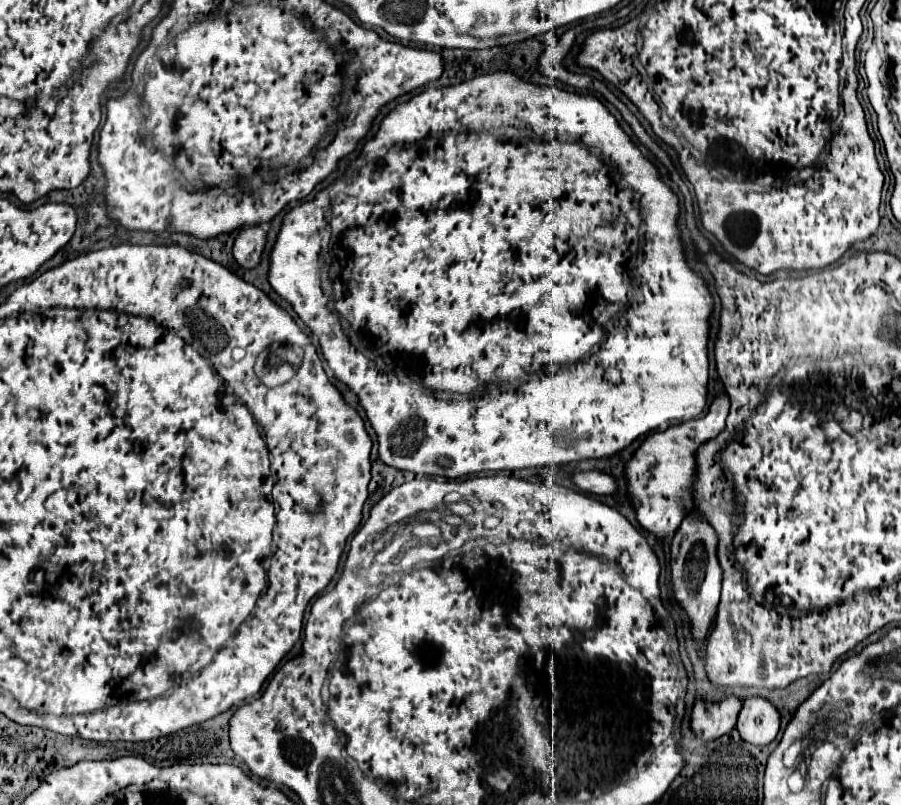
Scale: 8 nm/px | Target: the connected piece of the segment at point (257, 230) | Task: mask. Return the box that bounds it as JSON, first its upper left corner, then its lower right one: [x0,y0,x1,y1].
[232,226,266,268]

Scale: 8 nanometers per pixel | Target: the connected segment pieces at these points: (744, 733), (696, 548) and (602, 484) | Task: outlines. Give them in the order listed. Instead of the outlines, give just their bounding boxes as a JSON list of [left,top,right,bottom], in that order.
[[736,696,780,746],[670,512,722,640],[572,472,618,494]]

